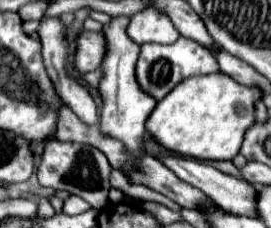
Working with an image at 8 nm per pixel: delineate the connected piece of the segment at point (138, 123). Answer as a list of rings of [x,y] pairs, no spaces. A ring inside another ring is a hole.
[[[115,17],[111,19],[109,25],[103,27],[103,33],[107,37],[107,55],[105,61],[101,65],[105,77],[99,85],[101,97],[103,97],[103,115],[101,115],[101,129],[103,133],[123,141],[127,145],[129,151],[133,151],[135,155],[143,155],[145,151],[141,149],[143,143],[143,135],[145,135],[145,121],[151,115],[151,111],[155,109],[155,99],[149,97],[147,93],[141,91],[137,79],[135,79],[135,63],[137,63],[137,55],[139,55],[139,45],[131,43],[131,39],[127,39],[127,17]]]

